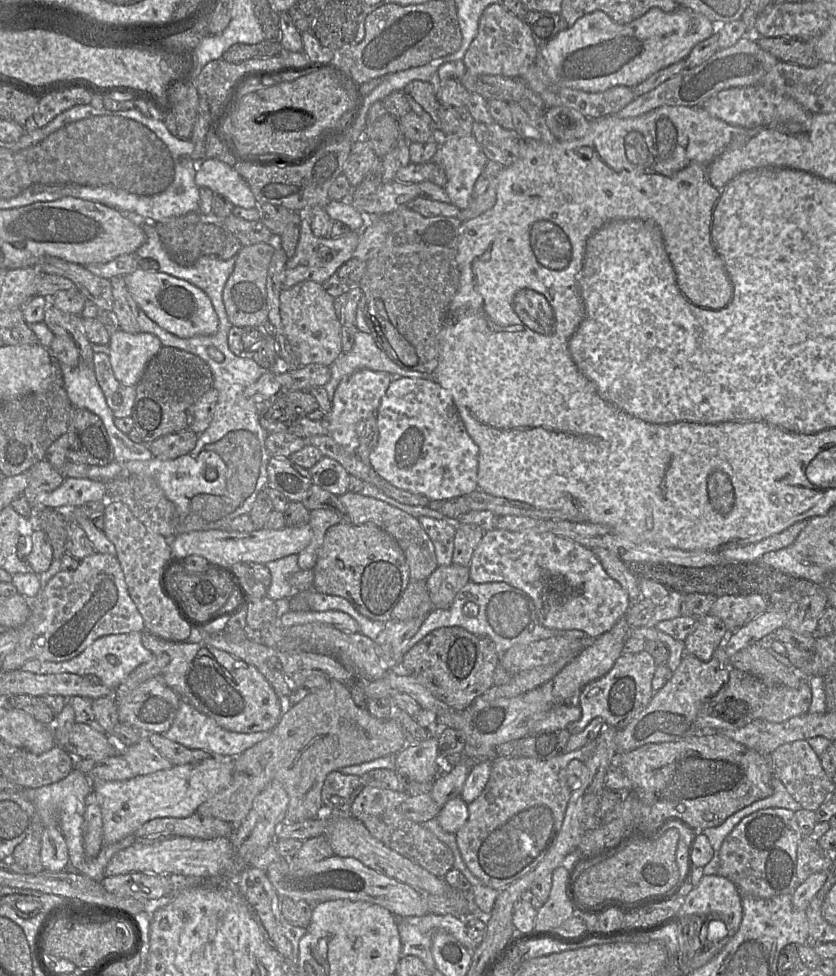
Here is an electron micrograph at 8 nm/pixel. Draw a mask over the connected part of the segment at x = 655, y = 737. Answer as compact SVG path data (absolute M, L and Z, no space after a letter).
M724 645L714 651L708 662L685 653L671 679L653 694L648 706L624 728L618 729L615 736L618 753L629 752L649 743L677 742L700 734L698 712L705 702L724 692L731 669L730 657Z

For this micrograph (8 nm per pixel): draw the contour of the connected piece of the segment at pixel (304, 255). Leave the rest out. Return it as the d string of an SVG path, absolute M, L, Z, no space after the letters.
M299 211L301 214L300 238L295 254L288 259L283 272L283 289L288 289L303 281L314 281L323 284L348 260L359 242L359 232L350 232L345 237L317 237L313 234L309 224L306 211Z

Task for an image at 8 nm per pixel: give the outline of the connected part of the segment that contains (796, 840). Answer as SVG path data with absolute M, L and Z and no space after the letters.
M765 808L753 812L743 818L723 841L717 874L730 880L741 898L792 895L800 884L796 876L797 848L803 837L794 811Z

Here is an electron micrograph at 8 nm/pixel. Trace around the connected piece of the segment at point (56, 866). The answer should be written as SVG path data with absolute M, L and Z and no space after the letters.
M57 825L43 829L40 857L45 870L60 872L69 868L68 846Z

